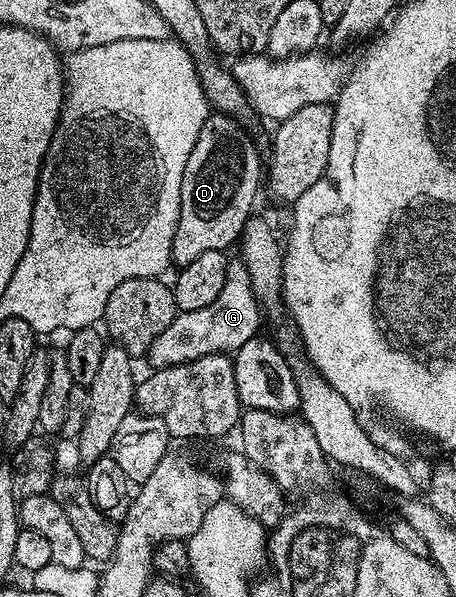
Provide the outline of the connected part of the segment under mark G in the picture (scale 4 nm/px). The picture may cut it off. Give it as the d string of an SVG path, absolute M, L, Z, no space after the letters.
M231 260L227 264L227 279L225 280L225 288L221 288L221 296L217 296L217 300L213 300L213 304L209 304L205 308L197 308L197 312L189 312L184 310L176 313L174 320L169 324L169 328L165 328L165 332L161 332L161 336L157 336L157 340L153 340L153 344L146 352L146 361L149 360L150 364L155 368L169 368L170 366L176 366L177 364L185 364L186 362L192 362L197 360L201 356L209 356L210 354L226 354L230 355L232 352L239 350L241 344L245 344L245 340L256 337L260 333L259 330L259 314L261 314L261 307L258 299L255 298L253 288L250 287L249 272L246 271L246 266L242 260Z

